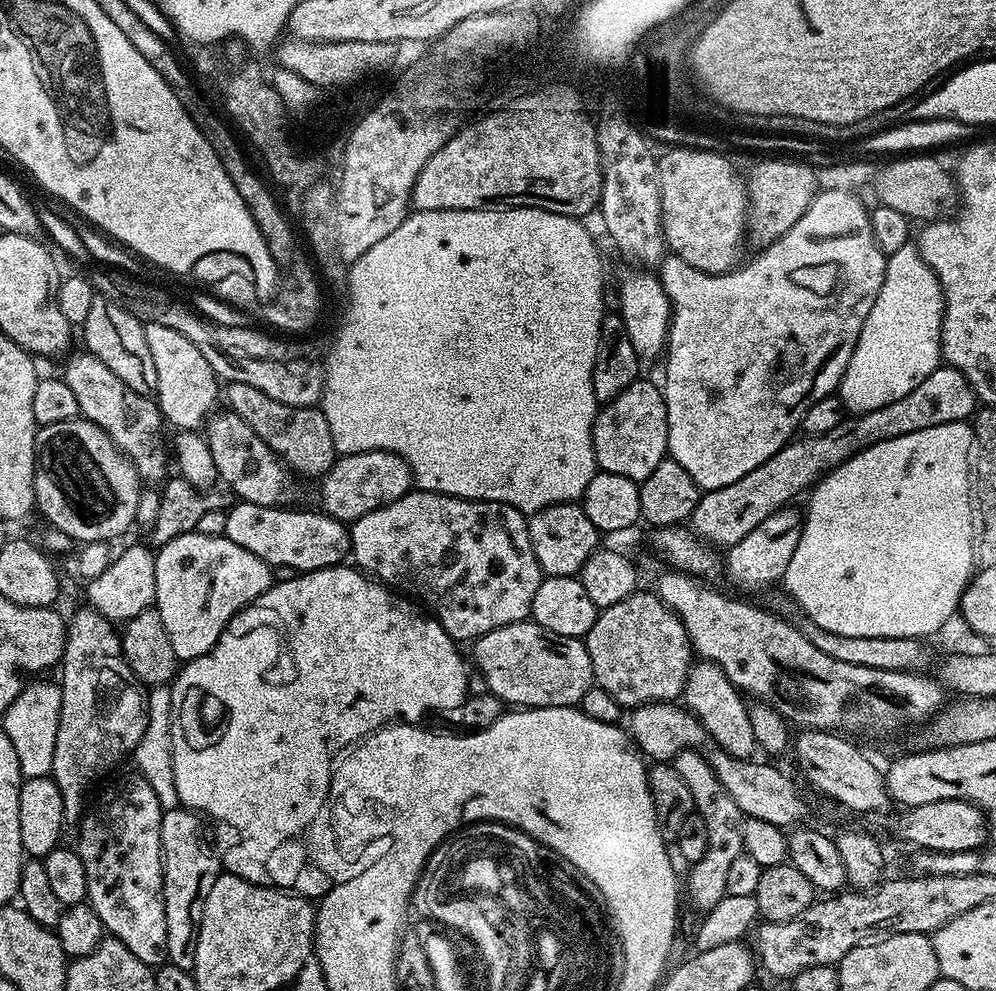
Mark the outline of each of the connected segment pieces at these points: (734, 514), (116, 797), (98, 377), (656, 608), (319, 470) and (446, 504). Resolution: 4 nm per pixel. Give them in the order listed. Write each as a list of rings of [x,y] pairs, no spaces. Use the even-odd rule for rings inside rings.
[[[951,366],[936,368],[926,378],[922,378],[922,382],[918,382],[918,386],[914,386],[914,390],[910,390],[910,394],[898,396],[895,400],[891,400],[890,403],[884,404],[873,412],[853,415],[848,418],[852,420],[846,421],[845,424],[844,421],[837,422],[829,432],[805,435],[804,440],[800,440],[801,438],[793,439],[783,448],[780,448],[778,454],[766,458],[766,462],[762,462],[762,466],[754,466],[754,470],[750,470],[750,474],[742,474],[742,478],[738,478],[738,482],[730,482],[730,486],[715,488],[713,492],[704,492],[700,497],[698,506],[694,506],[692,511],[690,517],[691,531],[695,532],[705,544],[713,549],[727,550],[733,548],[735,544],[742,542],[742,538],[746,538],[746,534],[750,534],[750,530],[754,530],[754,526],[758,526],[758,522],[770,518],[770,514],[774,514],[780,508],[791,505],[792,499],[803,488],[809,489],[820,477],[831,472],[833,468],[844,463],[845,460],[855,456],[856,453],[861,452],[863,448],[868,448],[877,440],[889,440],[907,432],[926,430],[930,426],[958,424],[967,421],[977,411],[977,408],[978,401],[974,390],[959,370]]]
[[[131,774],[132,776],[124,776],[121,780],[116,780],[100,797],[96,800],[96,805],[89,807],[84,815],[80,818],[78,831],[80,837],[74,842],[74,848],[80,853],[82,865],[85,867],[86,874],[86,890],[87,903],[98,914],[100,921],[104,923],[104,931],[107,935],[112,936],[118,942],[122,942],[122,946],[126,946],[126,950],[130,950],[130,954],[134,954],[134,958],[138,958],[144,964],[149,966],[159,966],[168,959],[168,947],[166,946],[166,902],[164,901],[164,859],[162,858],[162,838],[160,831],[162,830],[162,818],[164,817],[164,809],[160,807],[158,798],[154,795],[154,790],[150,787],[150,782],[146,782],[146,778],[139,774]]]
[[[84,350],[81,353],[81,356],[69,355],[63,361],[62,371],[66,386],[70,386],[74,398],[78,398],[80,416],[97,424],[116,443],[116,449],[131,460],[145,485],[159,485],[169,475],[170,456],[164,453],[164,444],[160,441],[162,417],[155,399],[130,390],[130,386],[126,386],[118,374],[102,366],[100,359],[91,352]]]
[[[637,590],[622,602],[614,602],[614,606],[599,609],[594,626],[590,626],[588,631],[586,643],[595,687],[606,690],[606,694],[610,694],[610,698],[614,698],[621,709],[631,710],[639,708],[641,704],[676,702],[681,699],[684,684],[688,681],[688,669],[694,663],[692,643],[686,634],[686,626],[682,626],[675,612],[667,608],[655,592]]]
[[[229,383],[226,396],[227,392],[227,407],[237,412],[254,429],[258,438],[262,438],[262,442],[266,442],[273,452],[282,457],[285,465],[297,477],[298,475],[323,477],[324,473],[336,463],[338,453],[330,438],[330,426],[319,407],[286,406],[286,402],[274,402],[270,394],[262,394],[262,390],[254,390],[254,386],[245,384]]]
[[[413,490],[351,521],[351,559],[359,571],[413,597],[421,596],[441,626],[457,642],[475,641],[490,630],[529,619],[542,571],[528,533],[529,517],[514,506],[489,500],[463,500],[437,492]]]

